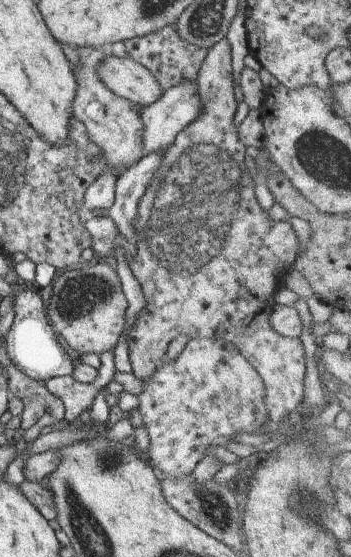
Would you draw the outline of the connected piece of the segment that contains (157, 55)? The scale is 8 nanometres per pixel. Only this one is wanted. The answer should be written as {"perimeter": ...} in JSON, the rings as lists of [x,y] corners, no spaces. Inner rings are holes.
{"perimeter":[[[175,21],[174,24],[162,26],[160,29],[154,30],[146,35],[133,37],[132,39],[123,42],[127,57],[133,59],[136,63],[138,63],[138,39],[142,41],[142,45],[146,45],[146,39],[148,39],[148,47],[146,47],[146,51],[150,53],[150,55],[148,55],[148,57],[150,57],[150,65],[144,65],[144,63],[139,64],[148,69],[148,67],[152,67],[152,61],[154,61],[154,65],[158,67],[158,71],[149,72],[151,73],[151,76],[158,82],[162,93],[164,93],[164,91],[167,89],[174,87],[175,85],[181,84],[184,81],[195,81],[202,60],[204,57],[206,57],[207,48],[196,46],[196,49],[192,51],[192,65],[186,65],[186,63],[184,63],[184,59],[186,59],[186,40],[182,39],[180,34],[177,32]],[[148,35],[152,35],[152,37],[148,39]],[[176,67],[184,67],[184,69],[188,67],[188,71],[184,71],[184,73],[178,73],[178,69],[176,69]]]}

